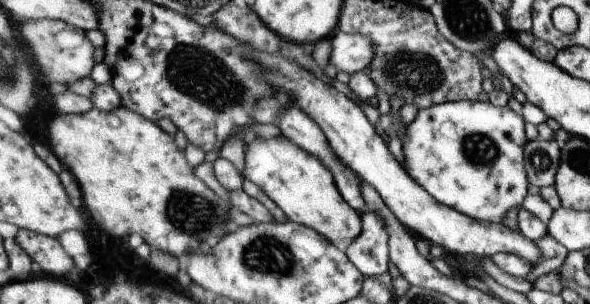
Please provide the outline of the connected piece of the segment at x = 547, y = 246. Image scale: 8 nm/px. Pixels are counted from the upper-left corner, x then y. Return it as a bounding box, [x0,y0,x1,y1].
[525,233,570,283]

